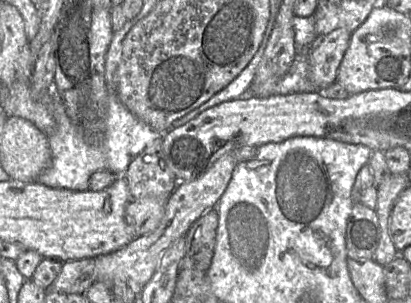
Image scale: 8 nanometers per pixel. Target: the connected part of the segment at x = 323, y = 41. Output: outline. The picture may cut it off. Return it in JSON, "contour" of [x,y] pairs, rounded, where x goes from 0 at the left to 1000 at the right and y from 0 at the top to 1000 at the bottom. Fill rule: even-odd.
{"contour":[[[822,92],[798,112],[774,116],[749,172],[754,261],[774,294],[818,267],[822,224],[849,155],[854,112]]]}

